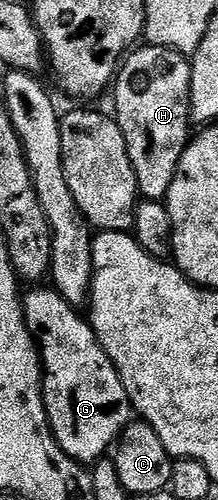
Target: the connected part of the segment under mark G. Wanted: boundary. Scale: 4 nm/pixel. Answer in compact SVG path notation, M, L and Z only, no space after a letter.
M38 285L30 292L25 292L22 301L22 311L26 314L26 324L30 330L30 335L34 338L34 342L38 348L38 353L42 361L42 400L46 406L46 416L50 422L50 428L53 435L57 439L57 443L70 457L83 465L92 465L103 458L111 447L117 442L122 431L132 422L132 408L130 406L130 398L124 389L124 385L120 381L120 373L112 365L112 361L108 357L108 353L100 345L100 341L96 337L93 327L90 326L90 320L79 308L73 307L60 292L54 290L50 285Z

